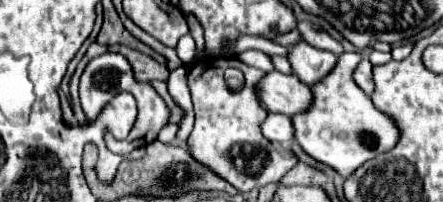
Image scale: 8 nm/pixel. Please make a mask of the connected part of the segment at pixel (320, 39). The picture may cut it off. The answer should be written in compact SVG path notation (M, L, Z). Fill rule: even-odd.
M301 21L301 23L297 25L297 29L299 29L303 41L307 41L309 45L313 45L313 47L317 47L317 49L323 49L323 51L331 51L331 53L335 53L337 57L343 53L341 43L337 43L335 39L331 39L325 31L315 29L309 21Z

